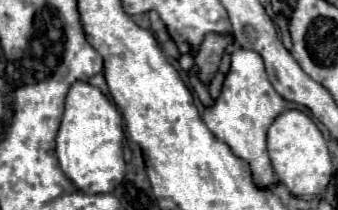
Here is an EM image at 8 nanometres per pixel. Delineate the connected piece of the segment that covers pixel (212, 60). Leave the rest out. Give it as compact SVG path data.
M208 33L204 37L204 41L200 43L200 47L194 55L196 65L200 67L198 77L202 83L208 83L214 77L214 73L220 67L220 59L222 59L224 49L232 43L234 43L232 33Z

